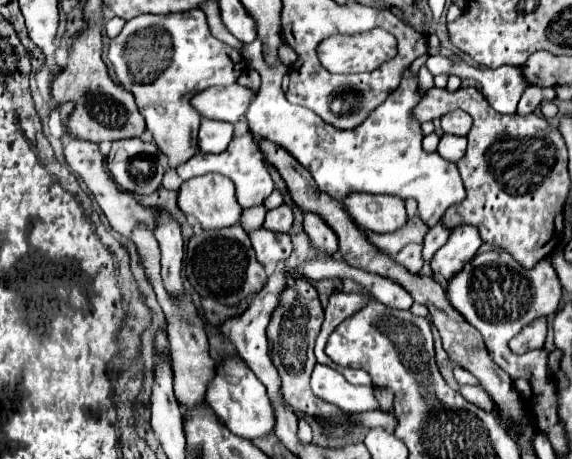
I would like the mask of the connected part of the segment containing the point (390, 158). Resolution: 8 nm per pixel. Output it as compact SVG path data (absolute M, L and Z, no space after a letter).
M256 39L254 44L246 44L246 52L244 52L248 66L256 68L261 76L260 94L254 98L254 102L250 104L250 108L246 112L248 128L256 138L260 136L260 138L266 138L266 140L286 148L312 174L312 178L316 180L316 184L322 192L326 192L334 200L346 198L346 194L354 194L354 192L394 194L394 196L400 196L402 200L414 198L418 202L418 216L422 218L422 222L428 228L434 226L434 222L438 222L442 218L442 214L446 212L448 206L464 200L466 192L464 192L456 164L444 160L436 152L426 154L422 150L420 124L412 118L412 108L420 100L420 96L416 92L418 82L410 72L404 74L400 86L386 98L386 102L382 102L382 106L378 106L378 110L370 112L370 118L366 118L366 122L362 122L362 126L358 126L354 130L334 130L334 126L326 126L326 122L320 122L312 110L306 110L302 106L294 106L286 100L286 96L282 94L280 82L282 82L282 76L288 72L288 68L284 64L266 66L266 62L262 60L262 50L262 42Z

